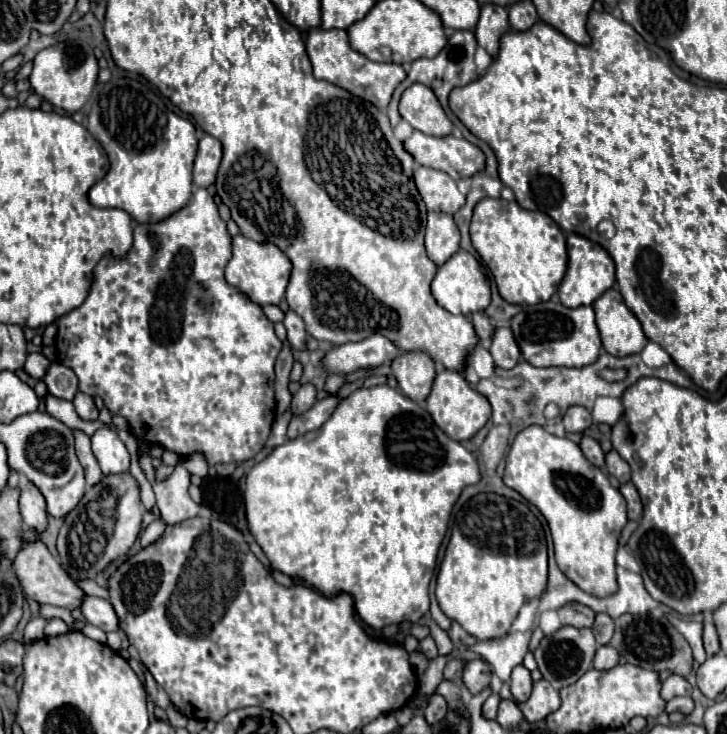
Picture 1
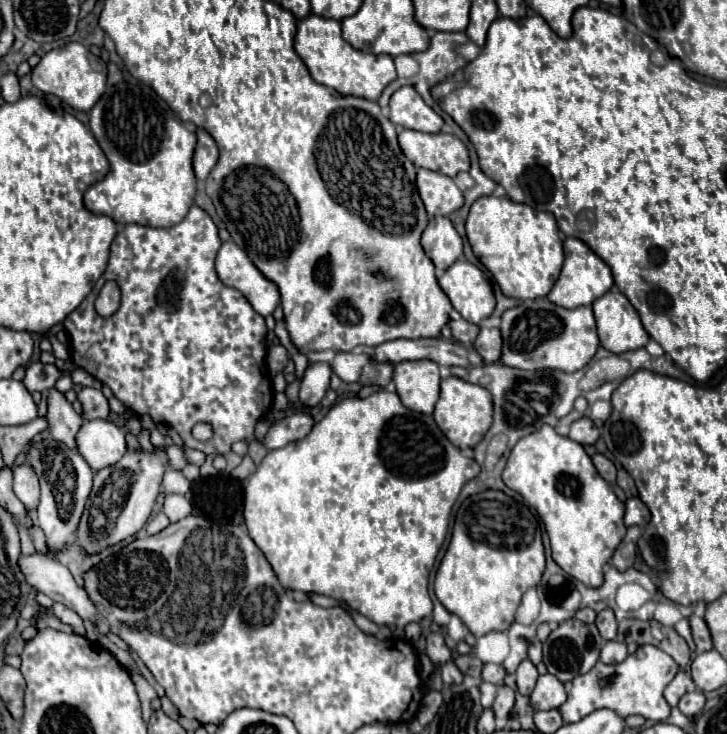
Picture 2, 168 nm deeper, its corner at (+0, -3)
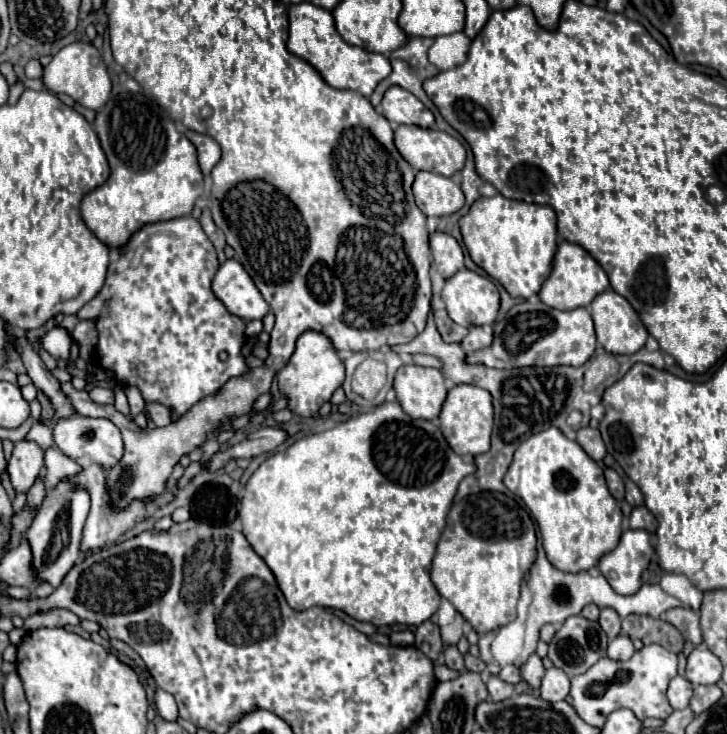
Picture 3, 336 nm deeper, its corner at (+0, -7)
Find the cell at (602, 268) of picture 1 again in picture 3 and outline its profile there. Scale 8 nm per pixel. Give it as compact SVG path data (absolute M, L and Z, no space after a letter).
M561 242L555 254L555 262L553 262L553 272L551 276L545 280L539 298L543 300L543 304L557 308L557 310L573 310L573 308L581 308L581 306L589 306L591 300L595 296L599 296L599 292L605 292L609 288L609 278L605 274L605 270L595 262L595 258L581 248L579 244L573 242Z

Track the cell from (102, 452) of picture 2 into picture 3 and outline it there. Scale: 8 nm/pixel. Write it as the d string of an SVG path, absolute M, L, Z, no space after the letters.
M75 414L71 418L63 418L53 428L53 440L55 440L57 448L63 454L67 454L69 458L73 458L73 460L87 458L87 460L99 464L103 470L113 468L121 460L121 456L123 456L121 432L107 418L87 418L87 416L81 416L81 414Z

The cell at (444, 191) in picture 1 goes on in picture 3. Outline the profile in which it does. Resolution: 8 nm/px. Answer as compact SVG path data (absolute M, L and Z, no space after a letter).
M417 172L413 182L415 202L425 216L449 216L461 210L465 196L451 180L435 172Z

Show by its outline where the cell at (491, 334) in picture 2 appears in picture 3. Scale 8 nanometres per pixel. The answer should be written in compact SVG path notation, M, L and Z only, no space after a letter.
M471 326L469 334L463 338L461 346L467 352L483 350L493 344L493 328L491 326Z

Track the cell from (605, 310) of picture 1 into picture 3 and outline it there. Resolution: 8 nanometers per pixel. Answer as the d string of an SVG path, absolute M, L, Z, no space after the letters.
M613 290L601 292L589 306L597 340L611 354L635 354L647 342L647 330L633 306Z

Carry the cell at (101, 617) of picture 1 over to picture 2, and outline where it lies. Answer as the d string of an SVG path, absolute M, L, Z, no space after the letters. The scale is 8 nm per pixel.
M41 552L21 554L19 568L25 576L25 582L37 592L43 592L51 600L73 608L83 620L95 622L99 618L99 612L91 608L91 600L87 600L87 592L83 592L83 588L73 580L71 572L55 558L49 558Z

